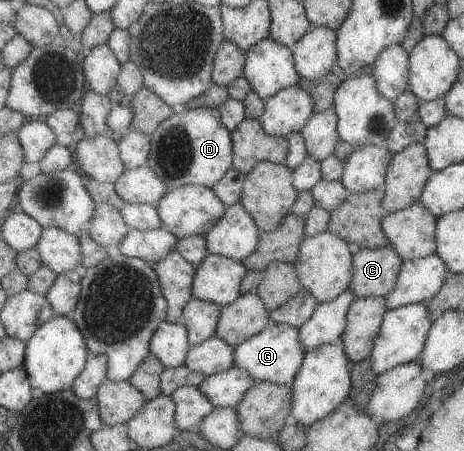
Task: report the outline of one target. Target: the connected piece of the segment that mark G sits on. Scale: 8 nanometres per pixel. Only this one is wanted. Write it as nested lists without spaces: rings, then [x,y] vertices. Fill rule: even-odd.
[[[268,324],[258,334],[233,347],[232,366],[247,373],[253,383],[269,382],[287,387],[301,367],[304,354],[304,349],[297,339],[297,329]]]

